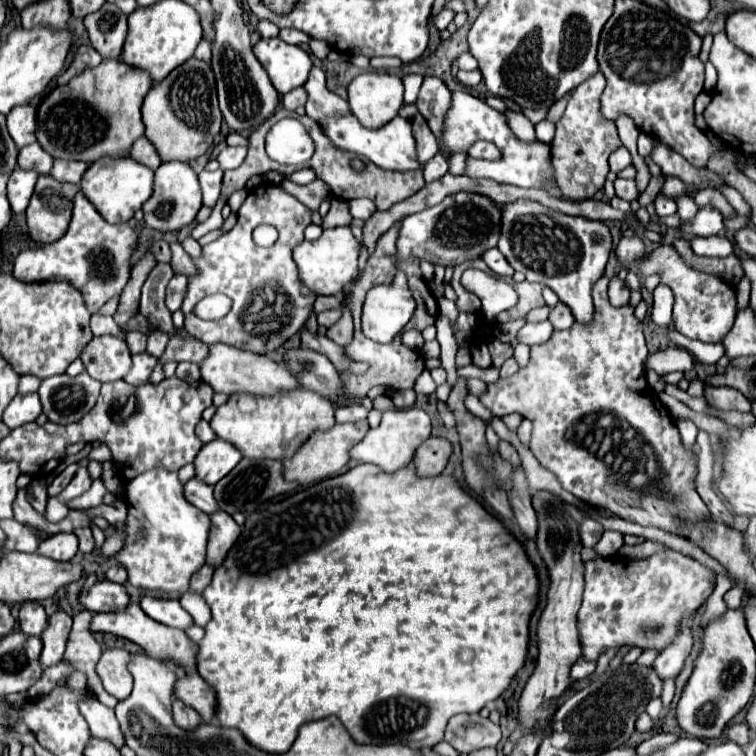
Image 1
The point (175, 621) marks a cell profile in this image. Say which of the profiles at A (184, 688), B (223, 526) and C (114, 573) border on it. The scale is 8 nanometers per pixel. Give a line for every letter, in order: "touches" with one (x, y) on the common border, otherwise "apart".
A: apart
B: apart
C: apart

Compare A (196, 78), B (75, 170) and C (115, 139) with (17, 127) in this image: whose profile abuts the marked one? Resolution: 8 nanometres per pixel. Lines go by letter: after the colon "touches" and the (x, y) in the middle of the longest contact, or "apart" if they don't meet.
A: apart
B: apart
C: touches (36, 124)

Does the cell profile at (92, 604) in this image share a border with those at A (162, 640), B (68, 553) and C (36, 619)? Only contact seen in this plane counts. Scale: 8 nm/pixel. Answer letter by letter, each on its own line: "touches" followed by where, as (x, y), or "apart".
A: touches (112, 611)
B: apart
C: apart

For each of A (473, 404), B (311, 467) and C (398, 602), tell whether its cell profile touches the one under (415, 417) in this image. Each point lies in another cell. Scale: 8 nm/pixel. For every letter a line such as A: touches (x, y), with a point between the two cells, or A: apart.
A: apart
B: touches (355, 444)
C: touches (381, 468)

